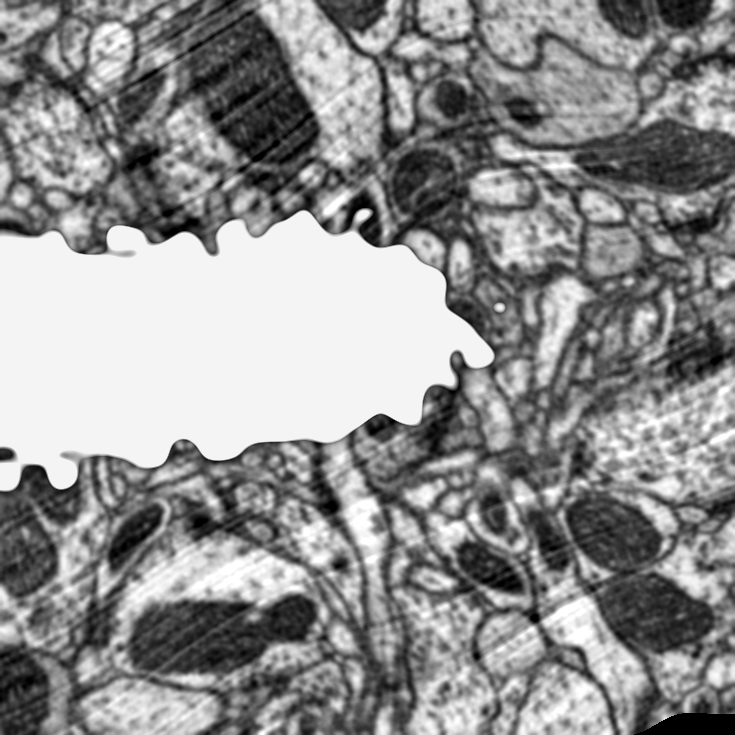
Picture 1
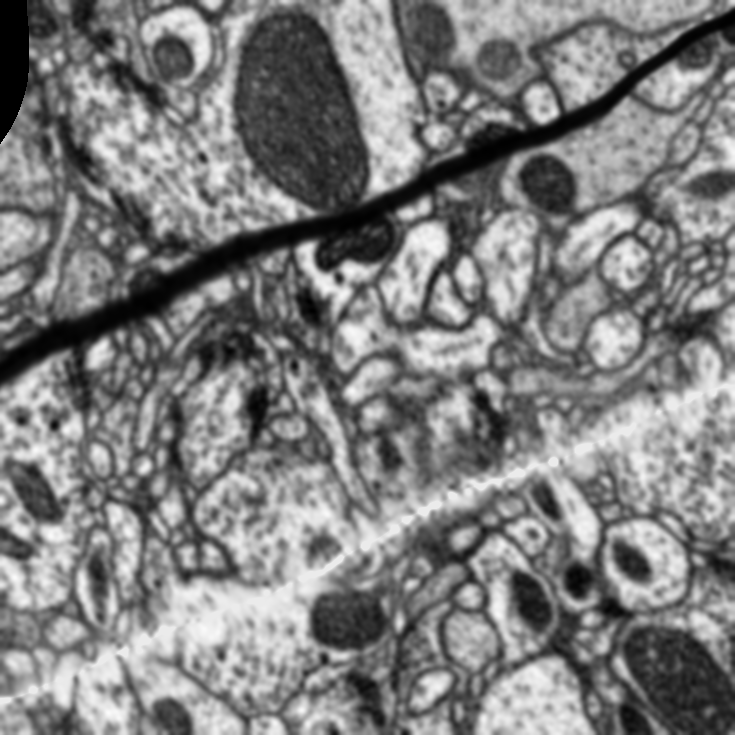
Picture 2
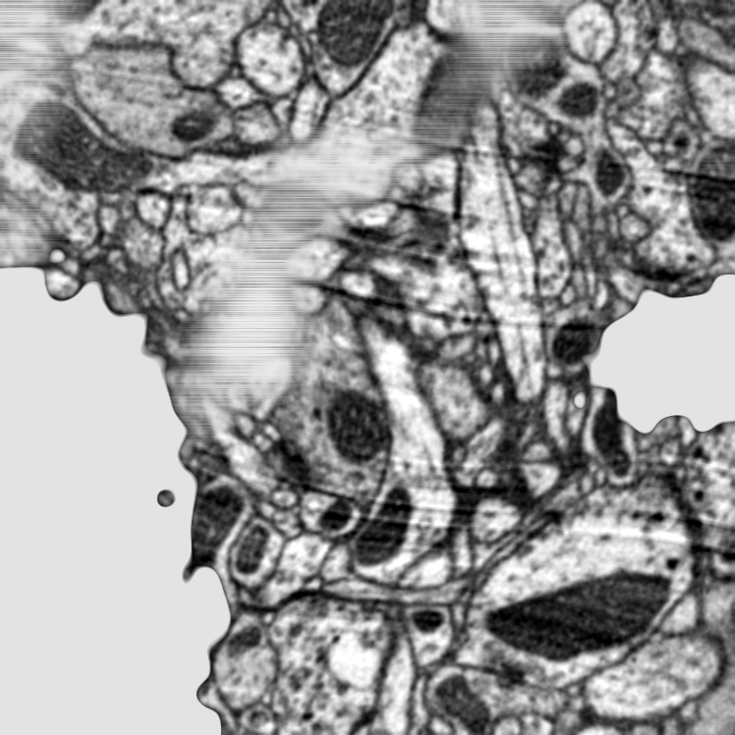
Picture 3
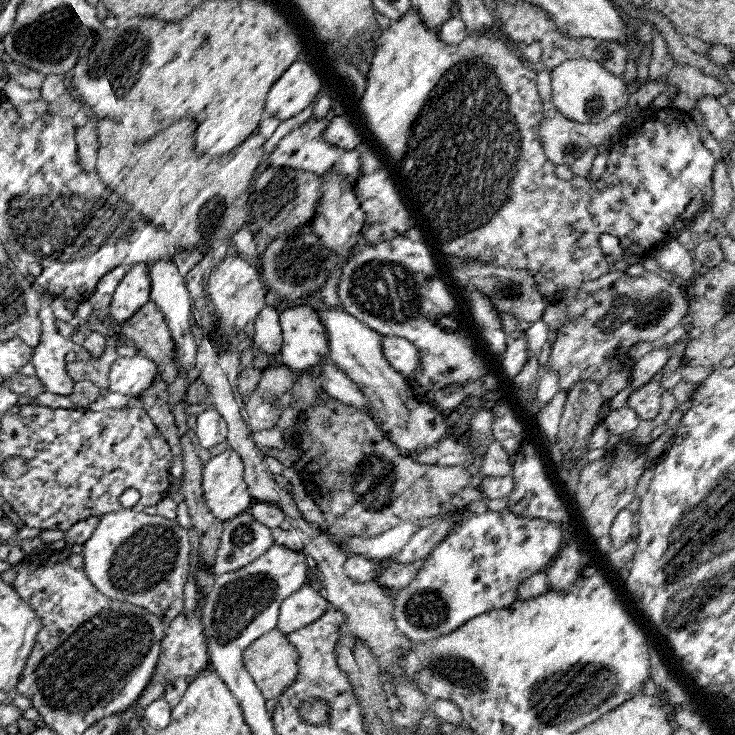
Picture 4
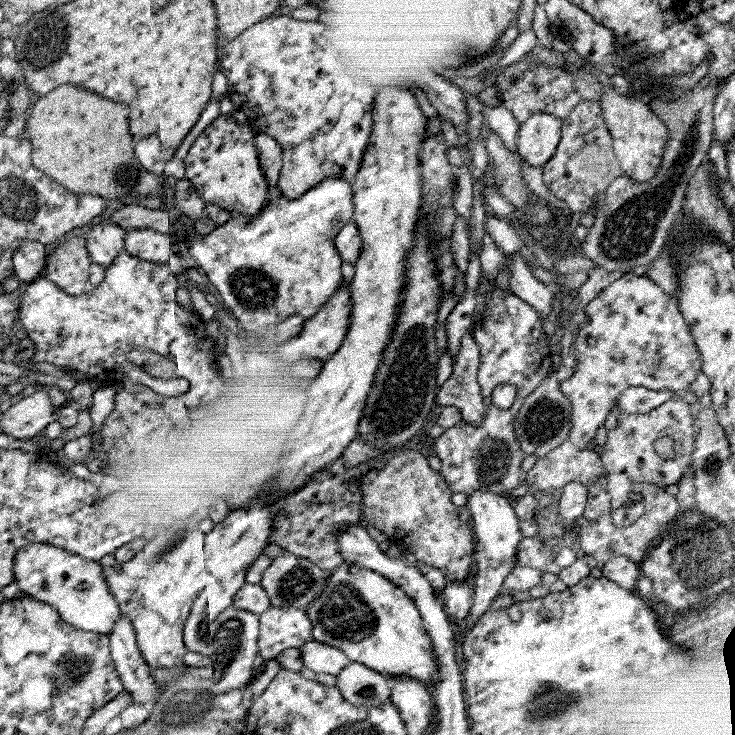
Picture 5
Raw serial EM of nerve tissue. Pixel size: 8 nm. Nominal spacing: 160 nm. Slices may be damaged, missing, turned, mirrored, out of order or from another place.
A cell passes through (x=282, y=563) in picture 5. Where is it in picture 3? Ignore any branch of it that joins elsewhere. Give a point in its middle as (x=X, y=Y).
(x=326, y=515)

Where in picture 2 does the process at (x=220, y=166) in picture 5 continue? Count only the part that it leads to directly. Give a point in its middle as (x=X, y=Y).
(x=538, y=102)

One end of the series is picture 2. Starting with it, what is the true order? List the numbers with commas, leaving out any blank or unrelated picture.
2, 4, 1, 3, 5

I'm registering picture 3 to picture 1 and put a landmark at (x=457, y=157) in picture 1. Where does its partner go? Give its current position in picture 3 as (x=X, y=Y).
(x=261, y=185)

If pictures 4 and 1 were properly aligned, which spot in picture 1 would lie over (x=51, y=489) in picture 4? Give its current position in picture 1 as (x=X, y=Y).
(x=706, y=466)

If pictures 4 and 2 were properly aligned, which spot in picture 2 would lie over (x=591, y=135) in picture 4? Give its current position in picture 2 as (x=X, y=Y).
(x=183, y=99)

